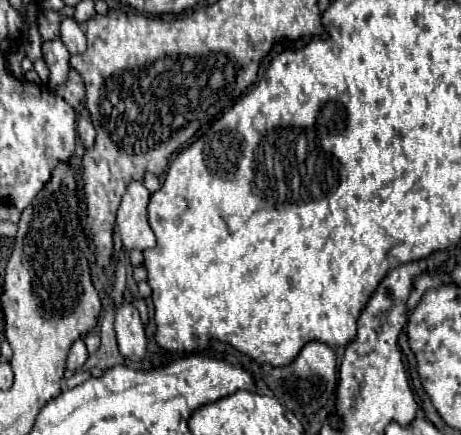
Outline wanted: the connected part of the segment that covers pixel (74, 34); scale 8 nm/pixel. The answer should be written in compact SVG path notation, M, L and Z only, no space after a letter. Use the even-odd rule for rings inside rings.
M64 18L60 24L60 32L60 38L70 54L82 54L86 50L86 36L74 18Z

